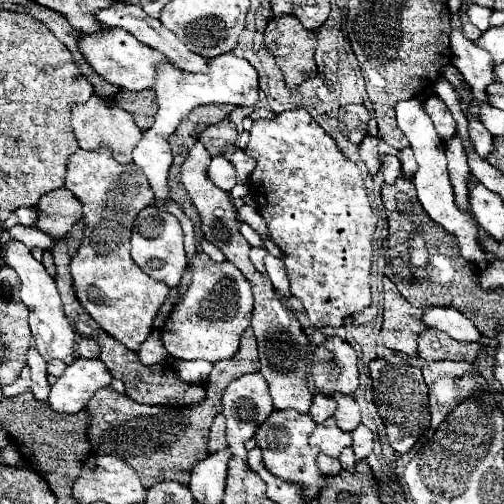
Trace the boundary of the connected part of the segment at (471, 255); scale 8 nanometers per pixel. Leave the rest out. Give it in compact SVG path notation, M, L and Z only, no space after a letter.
M426 94L414 96L410 100L398 102L396 106L396 120L398 126L402 128L402 132L406 134L406 138L410 140L410 148L414 150L416 162L418 162L418 172L412 176L412 182L416 186L416 194L418 200L422 204L422 208L426 210L426 214L438 222L440 226L444 226L448 232L452 232L458 238L458 246L460 252L466 260L474 262L478 268L486 268L486 260L484 260L484 252L478 248L478 224L474 222L470 212L460 212L454 204L454 194L452 194L452 184L448 180L447 158L445 154L444 142L438 138L428 114L422 110L422 102L424 102Z

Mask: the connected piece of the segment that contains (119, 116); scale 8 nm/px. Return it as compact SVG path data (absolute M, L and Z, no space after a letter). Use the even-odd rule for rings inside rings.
M96 94L90 96L88 102L76 104L72 108L72 128L82 150L98 150L102 144L108 144L114 150L114 158L122 164L132 162L132 150L142 138L142 130L136 126L130 112L122 110L112 98L100 98Z

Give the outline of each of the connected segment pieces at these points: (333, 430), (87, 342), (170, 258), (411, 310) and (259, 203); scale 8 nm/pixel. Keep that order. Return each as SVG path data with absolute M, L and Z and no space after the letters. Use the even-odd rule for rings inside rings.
M328 418L322 424L316 424L312 436L310 436L310 444L320 448L320 452L324 452L326 456L336 456L346 448L352 446L352 438L348 432L342 432L336 426L334 418Z
M80 338L76 352L78 352L80 358L98 358L100 356L100 346L96 344L94 338Z
M156 206L144 208L132 228L132 260L152 278L166 282L168 286L178 286L184 270L186 270L186 254L182 244L184 232L176 216L158 210Z
M384 278L384 322L382 322L382 342L386 348L402 352L406 356L416 356L416 340L426 330L422 324L422 310L408 304L394 282Z
M302 108L282 112L274 120L256 120L250 128L246 154L256 160L248 188L260 216L268 224L270 240L286 256L284 266L292 294L302 300L306 316L314 328L342 326L348 316L370 304L370 258L376 216L370 208L360 170Z

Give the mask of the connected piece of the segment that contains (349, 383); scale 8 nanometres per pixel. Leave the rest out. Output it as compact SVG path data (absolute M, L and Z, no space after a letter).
M338 336L326 338L320 346L314 348L312 378L320 394L354 394L358 388L358 376L356 352Z

